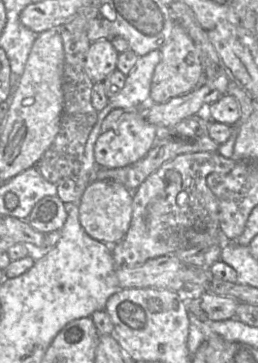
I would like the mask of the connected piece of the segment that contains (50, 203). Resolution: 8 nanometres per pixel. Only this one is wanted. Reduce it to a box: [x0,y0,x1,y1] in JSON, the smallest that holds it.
[26,196,67,232]

